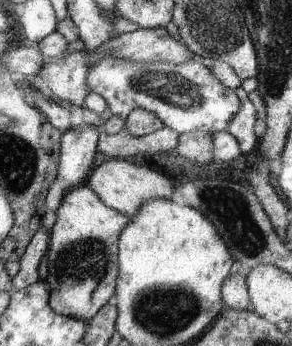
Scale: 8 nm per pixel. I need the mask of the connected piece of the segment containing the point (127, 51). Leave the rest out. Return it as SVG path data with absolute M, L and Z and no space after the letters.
M137 28L135 32L127 32L127 34L121 34L117 38L111 38L109 42L105 42L103 46L99 46L99 50L89 56L83 52L73 52L73 54L65 54L63 58L57 58L57 60L49 60L45 62L45 66L41 68L41 78L47 80L49 84L49 90L53 94L53 98L65 106L65 108L85 108L83 100L85 96L91 92L87 88L87 70L99 62L101 58L107 58L107 56L115 56L115 58L125 58L125 60L131 60L131 62L171 62L175 66L179 64L187 64L189 60L195 60L193 52L187 48L185 42L181 40L175 40L171 36L167 36L167 28L159 28L159 30L145 30L145 28Z

